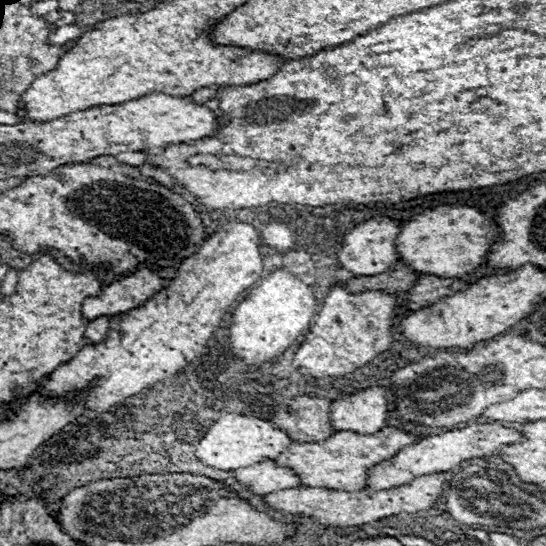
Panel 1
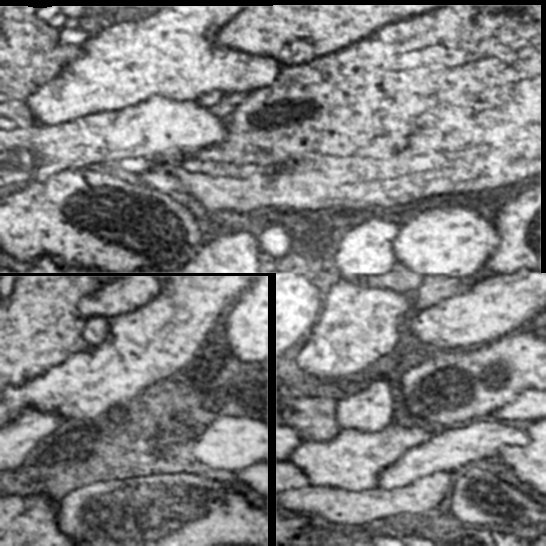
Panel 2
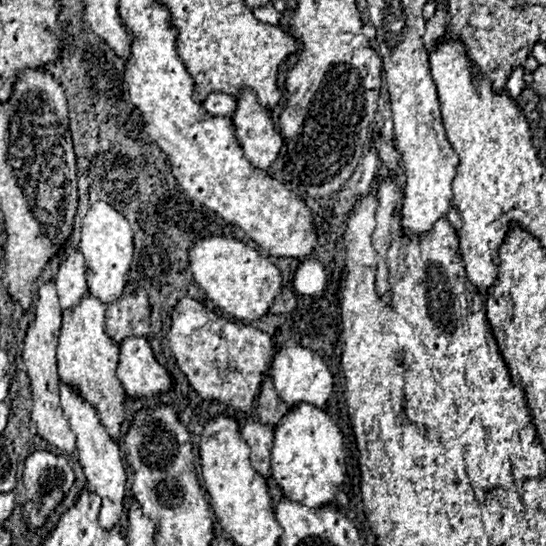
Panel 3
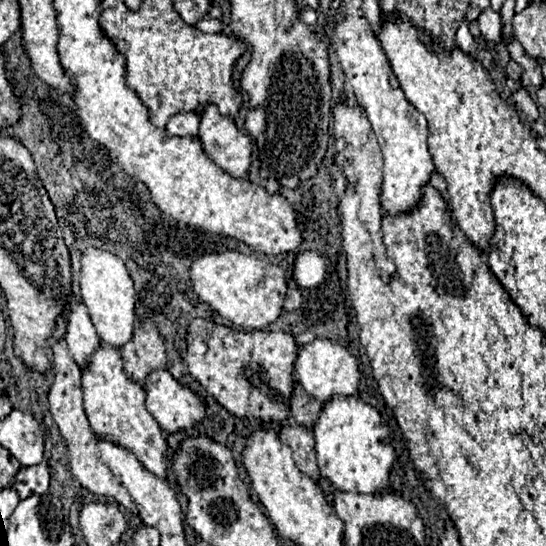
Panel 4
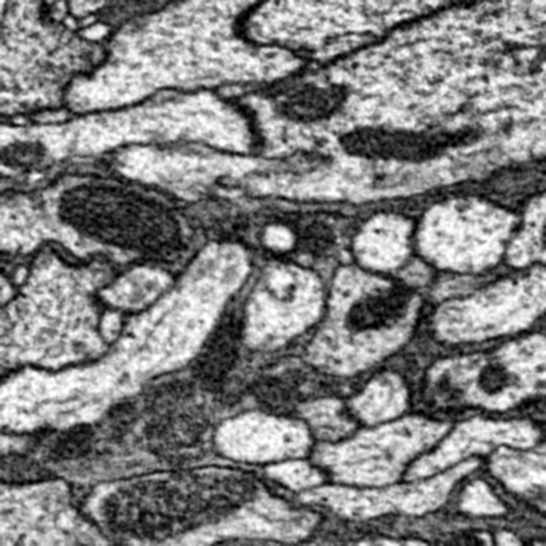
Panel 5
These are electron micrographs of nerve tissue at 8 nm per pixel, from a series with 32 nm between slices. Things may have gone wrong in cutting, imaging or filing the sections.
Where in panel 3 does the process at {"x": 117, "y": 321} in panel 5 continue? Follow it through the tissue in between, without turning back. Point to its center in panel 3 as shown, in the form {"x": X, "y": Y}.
{"x": 218, "y": 104}

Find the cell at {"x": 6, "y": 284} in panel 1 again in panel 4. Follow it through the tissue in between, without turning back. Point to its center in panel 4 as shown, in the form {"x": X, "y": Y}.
{"x": 208, "y": 25}

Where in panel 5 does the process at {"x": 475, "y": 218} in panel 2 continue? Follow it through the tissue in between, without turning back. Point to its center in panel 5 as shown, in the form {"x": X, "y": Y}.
{"x": 467, "y": 235}

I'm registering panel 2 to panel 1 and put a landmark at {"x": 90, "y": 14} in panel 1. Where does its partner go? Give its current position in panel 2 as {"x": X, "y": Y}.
{"x": 89, "y": 19}

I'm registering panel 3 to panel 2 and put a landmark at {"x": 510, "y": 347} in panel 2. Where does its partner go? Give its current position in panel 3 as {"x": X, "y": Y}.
{"x": 198, "y": 508}

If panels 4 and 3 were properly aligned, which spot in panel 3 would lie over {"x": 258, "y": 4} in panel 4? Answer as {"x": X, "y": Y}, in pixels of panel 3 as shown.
{"x": 322, "y": 8}

